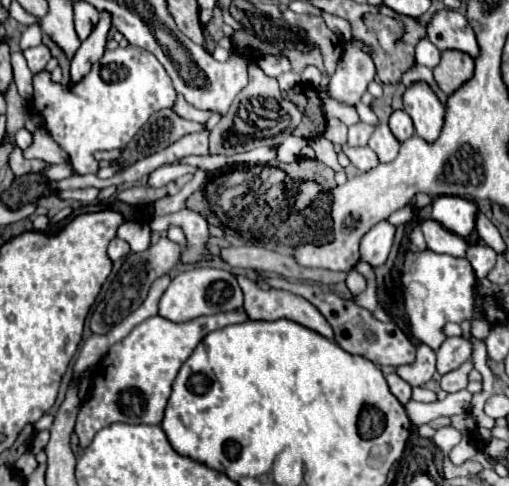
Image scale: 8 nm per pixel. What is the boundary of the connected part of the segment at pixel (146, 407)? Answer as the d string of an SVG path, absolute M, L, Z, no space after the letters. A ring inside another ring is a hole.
M243 308L211 314L203 318L193 318L191 322L175 324L163 316L151 316L137 324L123 340L115 342L107 356L93 372L93 392L91 398L81 406L75 432L79 436L79 448L87 448L101 428L113 422L127 424L161 424L163 410L167 406L171 384L181 368L181 364L189 358L195 346L213 330L225 328L229 324L241 324L249 320ZM175 342L175 346L173 346ZM175 348L175 352L173 352Z

